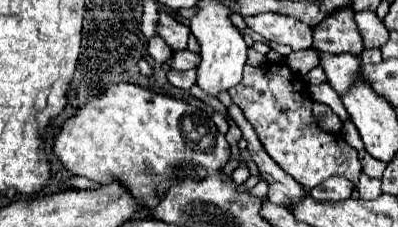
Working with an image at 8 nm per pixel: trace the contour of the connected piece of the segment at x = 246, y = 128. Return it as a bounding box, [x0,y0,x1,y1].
[227,105,309,207]

